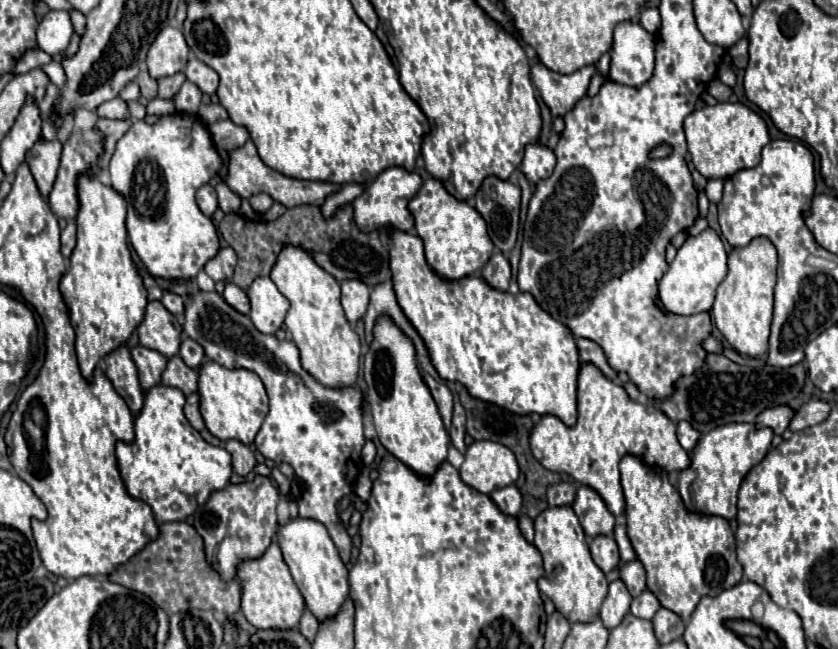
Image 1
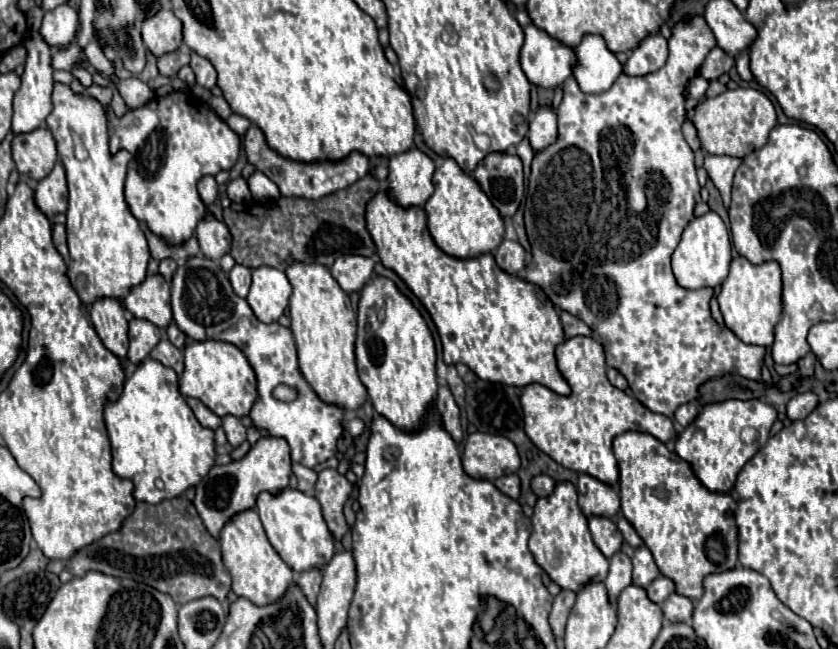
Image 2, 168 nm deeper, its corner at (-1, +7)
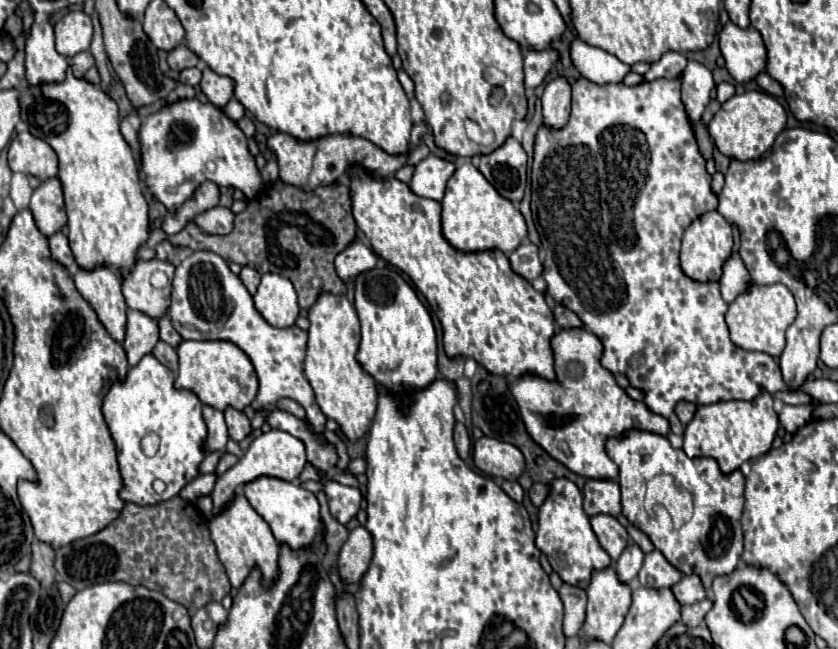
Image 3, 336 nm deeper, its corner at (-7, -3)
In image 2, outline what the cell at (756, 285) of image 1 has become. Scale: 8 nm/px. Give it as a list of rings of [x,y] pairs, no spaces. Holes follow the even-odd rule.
[[[735,257],[731,261],[729,277],[723,281],[719,289],[719,307],[723,313],[725,325],[743,341],[751,345],[773,345],[775,325],[783,315],[781,303],[781,269],[775,261],[767,261],[763,265],[753,265],[745,257]]]

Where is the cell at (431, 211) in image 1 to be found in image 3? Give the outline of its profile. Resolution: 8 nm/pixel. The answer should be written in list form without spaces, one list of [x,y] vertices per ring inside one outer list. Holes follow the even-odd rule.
[[[463,163],[461,167],[455,169],[451,179],[447,181],[441,207],[443,207],[441,213],[443,237],[457,251],[479,253],[499,249],[505,255],[509,255],[527,237],[527,225],[523,215],[511,205],[511,201],[503,201],[503,197],[495,193],[495,187],[471,163]]]

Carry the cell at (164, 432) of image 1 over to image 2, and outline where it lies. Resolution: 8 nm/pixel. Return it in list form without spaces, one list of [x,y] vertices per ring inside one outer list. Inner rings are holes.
[[[147,357],[135,367],[131,377],[125,379],[123,391],[117,397],[117,401],[105,403],[105,425],[113,449],[113,471],[119,477],[133,481],[135,501],[161,503],[163,499],[173,499],[181,495],[189,485],[197,485],[207,475],[207,471],[215,465],[213,429],[203,427],[195,419],[185,397],[179,393],[177,381],[179,381],[177,373],[171,367],[165,367],[155,359]],[[155,479],[163,481],[163,489],[155,487]]]

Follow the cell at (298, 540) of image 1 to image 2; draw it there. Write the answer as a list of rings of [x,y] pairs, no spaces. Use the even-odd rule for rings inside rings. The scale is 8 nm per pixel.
[[[291,487],[277,491],[277,495],[263,491],[257,495],[255,509],[269,537],[269,543],[293,571],[307,571],[311,567],[323,567],[329,563],[335,553],[335,545],[321,515],[321,505],[313,495]]]

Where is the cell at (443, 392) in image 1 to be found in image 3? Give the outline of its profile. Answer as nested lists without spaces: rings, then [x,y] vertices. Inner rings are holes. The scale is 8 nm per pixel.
[[[463,423],[455,425],[455,445],[457,445],[459,457],[467,459],[469,451],[471,451],[471,439],[469,439],[469,433],[467,433],[467,429],[465,429]]]

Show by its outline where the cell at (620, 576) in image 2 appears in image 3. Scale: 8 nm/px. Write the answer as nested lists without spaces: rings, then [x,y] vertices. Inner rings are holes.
[[[635,543],[629,545],[621,553],[621,557],[617,559],[617,563],[615,563],[615,571],[617,571],[619,581],[625,583],[625,585],[631,585],[633,579],[637,577],[639,569],[641,569],[641,563],[643,563],[643,551]]]

